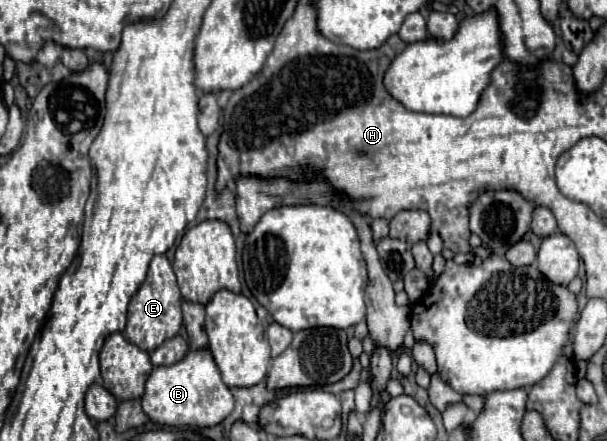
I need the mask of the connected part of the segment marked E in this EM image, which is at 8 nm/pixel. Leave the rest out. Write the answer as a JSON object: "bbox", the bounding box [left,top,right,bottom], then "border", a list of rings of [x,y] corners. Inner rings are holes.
{"bbox":[124,256,182,352],"border":[[[154,256],[146,274],[144,284],[132,296],[128,306],[128,324],[124,328],[124,338],[146,352],[154,352],[164,340],[174,338],[182,328],[182,296],[172,272],[172,264],[166,256]]]}

